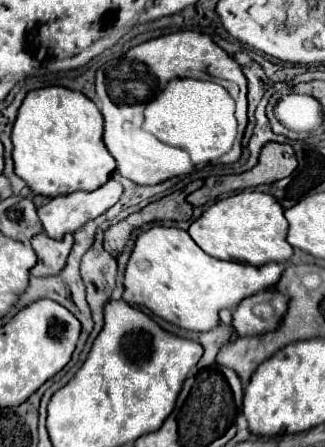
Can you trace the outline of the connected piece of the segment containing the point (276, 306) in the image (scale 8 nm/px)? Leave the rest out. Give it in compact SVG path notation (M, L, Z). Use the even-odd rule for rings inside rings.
M275 288L245 298L233 312L233 326L239 336L255 336L275 330L287 312L289 296Z

